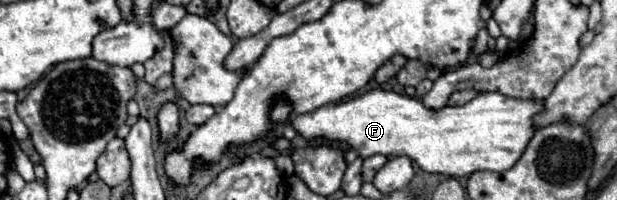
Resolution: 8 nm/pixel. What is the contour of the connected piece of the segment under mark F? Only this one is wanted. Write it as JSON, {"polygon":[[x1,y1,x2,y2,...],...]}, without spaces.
{"polygon":[[371,90,359,98,353,98,349,102,329,104,315,112,301,114,293,118,293,128,303,134,307,140,311,138,327,138,331,142,347,142,349,146,357,148,361,158,369,158,373,154,385,154,385,156,409,156,417,166,425,172,433,174,445,174,445,176,469,176,477,170,493,170,503,172,511,168,519,156,523,154,527,142,533,136,533,124,531,118,535,112,543,108,541,102,535,100,515,100,509,96,503,96,499,92,485,92,473,98,469,104,463,106,445,106,445,108,425,108,419,98,411,98,397,92,387,90]]}

